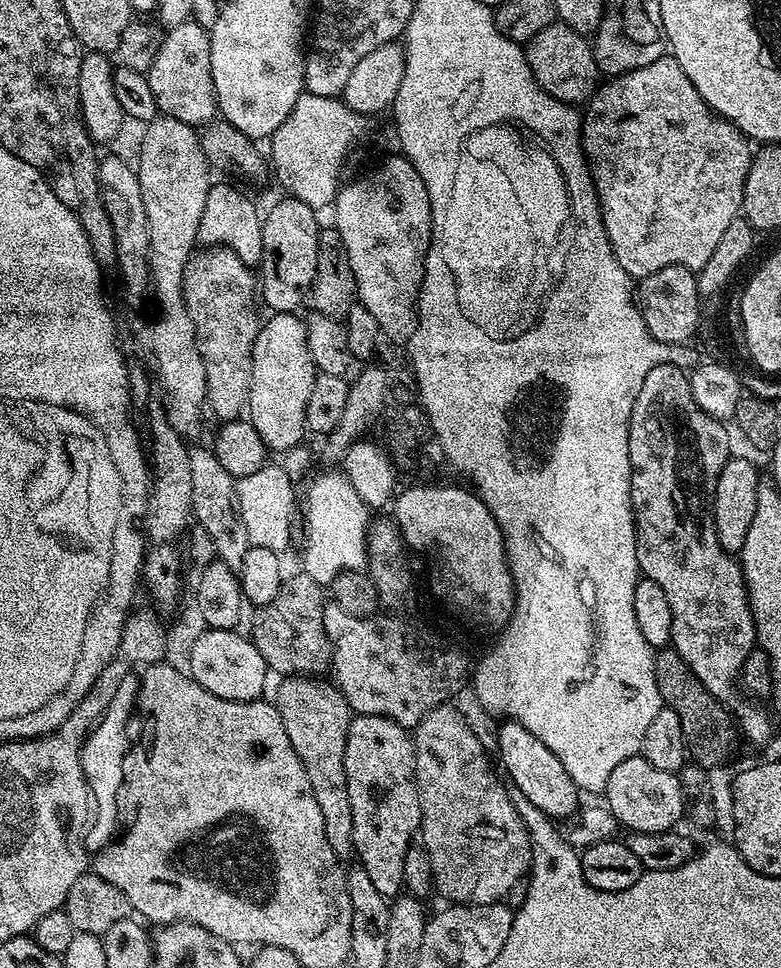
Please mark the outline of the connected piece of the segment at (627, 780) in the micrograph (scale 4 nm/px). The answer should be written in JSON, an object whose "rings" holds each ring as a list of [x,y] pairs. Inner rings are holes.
{"rings":[[[643,755],[626,758],[626,762],[616,767],[610,773],[602,796],[616,821],[634,832],[667,832],[675,829],[685,815],[679,775],[650,766]]]}

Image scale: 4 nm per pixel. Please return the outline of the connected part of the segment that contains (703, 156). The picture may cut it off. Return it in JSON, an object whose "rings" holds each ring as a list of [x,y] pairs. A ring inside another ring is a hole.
{"rings":[[[665,54],[650,62],[650,66],[642,66],[638,70],[623,72],[621,76],[605,79],[592,93],[592,99],[587,101],[583,109],[580,137],[584,143],[584,156],[588,159],[588,168],[592,171],[592,185],[596,188],[596,197],[600,203],[606,238],[610,238],[610,246],[614,258],[618,258],[618,266],[622,266],[622,270],[626,270],[626,274],[633,278],[649,276],[665,266],[686,266],[693,270],[704,268],[706,262],[710,262],[710,254],[714,254],[718,247],[722,234],[730,227],[730,222],[734,222],[741,215],[746,174],[752,165],[754,148],[748,137],[743,136],[731,122],[722,119],[709,108],[702,94],[694,90],[694,82],[686,78],[686,70],[678,66],[676,59],[671,54]]]}

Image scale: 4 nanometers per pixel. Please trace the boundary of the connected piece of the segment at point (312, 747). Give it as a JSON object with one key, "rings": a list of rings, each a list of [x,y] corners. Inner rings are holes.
{"rings":[[[289,676],[279,682],[274,703],[282,718],[282,726],[286,726],[286,734],[290,734],[290,746],[294,746],[294,754],[302,758],[310,786],[314,786],[314,799],[318,802],[318,810],[322,810],[326,842],[330,842],[330,850],[334,850],[340,861],[351,861],[355,857],[356,847],[344,763],[346,738],[354,713],[335,683],[319,684],[319,679],[310,676]]]}

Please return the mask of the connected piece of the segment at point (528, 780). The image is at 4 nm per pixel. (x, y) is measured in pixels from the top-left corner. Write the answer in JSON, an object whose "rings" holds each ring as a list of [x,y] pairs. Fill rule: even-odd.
{"rings":[[[505,719],[503,723],[496,732],[496,744],[500,747],[499,767],[502,772],[504,767],[503,775],[510,784],[512,779],[511,787],[516,787],[524,795],[525,802],[533,804],[535,811],[546,814],[554,822],[564,822],[575,816],[582,793],[570,774],[566,774],[566,766],[562,766],[558,756],[542,742],[538,742],[538,738],[534,738],[534,734],[526,730],[526,726],[509,719]]]}

